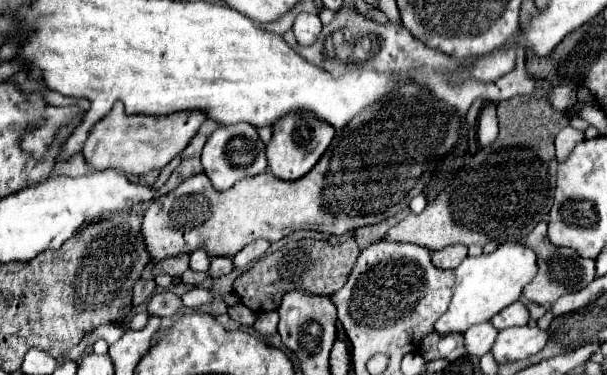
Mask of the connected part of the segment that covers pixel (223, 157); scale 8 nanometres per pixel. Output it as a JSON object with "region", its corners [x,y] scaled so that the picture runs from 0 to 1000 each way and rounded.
{"region":[[[390,328],[387,339],[357,339],[334,392],[331,440],[338,451],[338,467],[348,477],[348,493],[357,509],[374,509],[390,483],[404,472],[430,467],[433,456],[440,456],[437,387],[430,381],[423,344],[407,328]]]}

